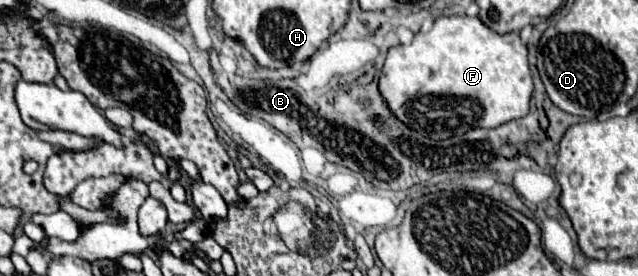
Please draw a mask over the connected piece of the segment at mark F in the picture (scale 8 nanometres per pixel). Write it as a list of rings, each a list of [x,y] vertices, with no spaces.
[[[442,16],[434,22],[432,30],[418,32],[410,46],[392,46],[380,76],[380,94],[388,110],[402,124],[432,140],[448,140],[474,128],[496,128],[526,116],[532,88],[528,50],[518,34],[512,32],[500,36],[490,32],[478,18],[468,16]]]

